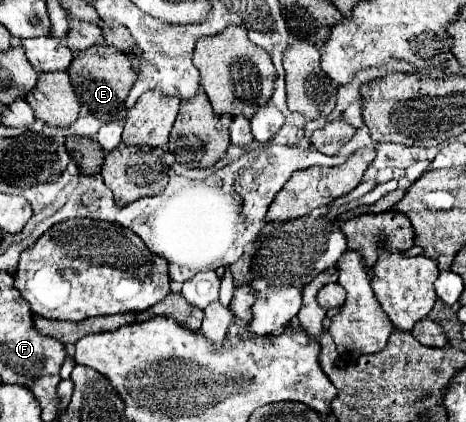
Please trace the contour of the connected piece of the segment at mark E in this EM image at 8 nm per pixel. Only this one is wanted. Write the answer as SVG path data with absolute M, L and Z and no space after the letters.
M99 44L97 48L77 52L73 58L73 66L69 66L69 76L79 102L93 114L89 118L95 118L101 124L123 120L123 116L127 114L125 98L131 86L137 82L137 74L133 72L131 62L123 52L107 44Z

